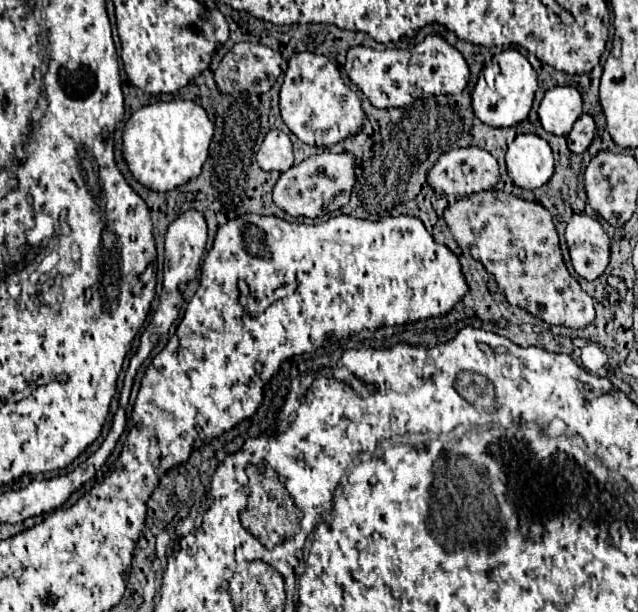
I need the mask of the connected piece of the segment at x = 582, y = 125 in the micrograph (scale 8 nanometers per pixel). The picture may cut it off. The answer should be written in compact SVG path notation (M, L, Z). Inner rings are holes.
M582 114L576 120L572 132L568 134L568 148L574 154L582 154L590 146L592 138L594 138L594 120L592 120L592 116Z

